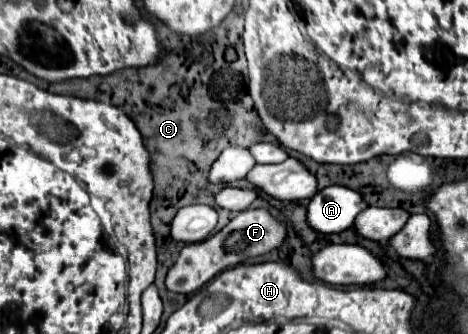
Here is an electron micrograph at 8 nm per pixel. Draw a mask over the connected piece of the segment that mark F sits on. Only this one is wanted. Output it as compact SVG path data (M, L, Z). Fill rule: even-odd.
M244 210L236 218L232 218L220 232L214 236L198 242L198 244L186 244L180 250L178 260L172 264L172 268L166 274L166 288L170 292L180 294L194 294L198 292L208 280L212 280L216 274L220 274L228 266L236 266L252 256L262 256L274 248L278 248L286 238L286 228L270 216L268 210Z

